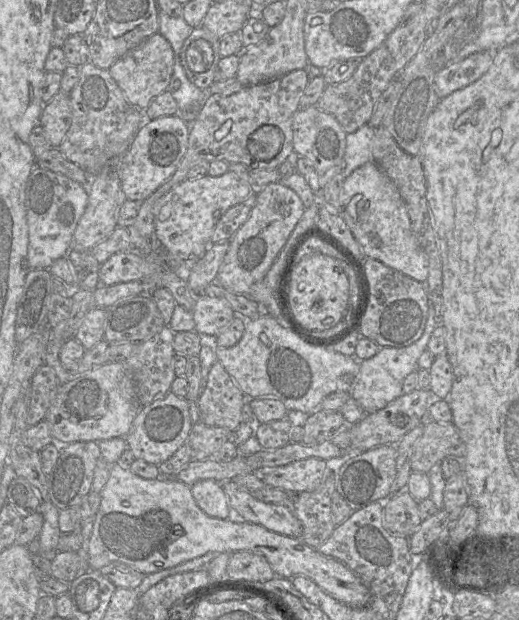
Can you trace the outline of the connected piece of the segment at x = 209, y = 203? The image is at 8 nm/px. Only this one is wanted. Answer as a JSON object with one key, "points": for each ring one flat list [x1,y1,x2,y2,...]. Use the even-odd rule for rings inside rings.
{"points":[[232,171,215,177,205,175,185,179,160,198,153,208,156,235,163,250,176,262,195,262,208,249,220,217,251,194,254,193,249,183]]}

